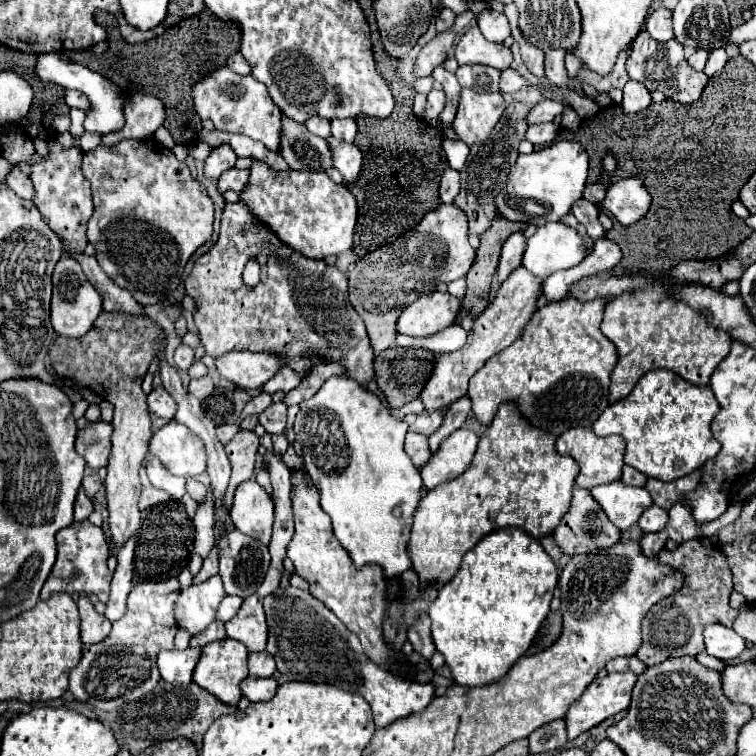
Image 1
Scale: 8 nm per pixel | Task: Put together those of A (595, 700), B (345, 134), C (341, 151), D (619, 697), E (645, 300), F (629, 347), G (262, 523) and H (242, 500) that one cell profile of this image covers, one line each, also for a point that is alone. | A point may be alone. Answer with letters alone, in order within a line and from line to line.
A D
B
C
E F
G H

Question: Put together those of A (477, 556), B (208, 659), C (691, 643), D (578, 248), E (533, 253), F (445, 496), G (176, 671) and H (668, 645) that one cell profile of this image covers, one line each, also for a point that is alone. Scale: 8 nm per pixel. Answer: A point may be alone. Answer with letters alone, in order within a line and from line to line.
A
B
C H
D E
F
G

